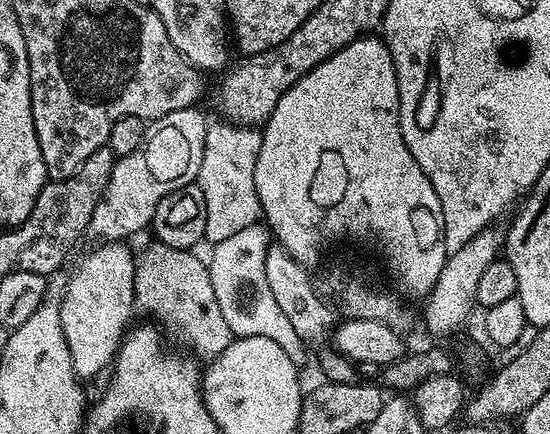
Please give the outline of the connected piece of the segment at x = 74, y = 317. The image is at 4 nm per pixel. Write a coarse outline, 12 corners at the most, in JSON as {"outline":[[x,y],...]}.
{"outline":[[102,242],[60,299],[79,380],[105,373],[135,315],[136,256]]}

